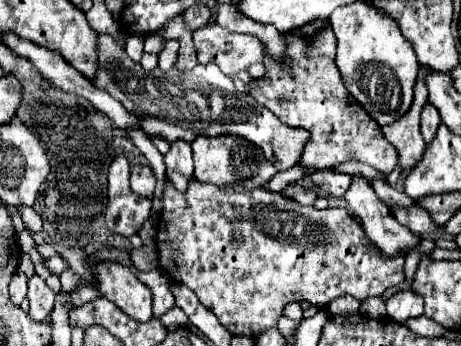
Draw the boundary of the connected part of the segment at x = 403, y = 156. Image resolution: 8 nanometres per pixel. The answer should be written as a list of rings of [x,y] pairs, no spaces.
[[[423,64],[419,66],[419,74],[417,74],[417,82],[415,82],[415,96],[413,96],[413,104],[411,104],[409,112],[401,120],[395,120],[393,124],[387,124],[385,128],[381,128],[385,140],[397,148],[399,166],[403,168],[403,172],[413,168],[425,152],[425,140],[421,136],[419,116],[421,116],[421,110],[429,96],[425,78],[431,72],[433,70],[429,70],[427,66],[423,66]]]

